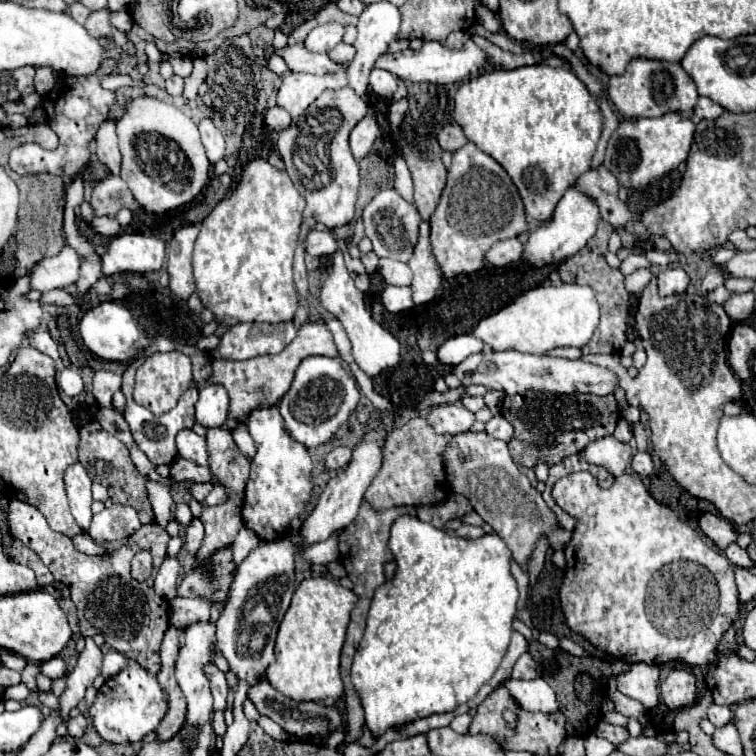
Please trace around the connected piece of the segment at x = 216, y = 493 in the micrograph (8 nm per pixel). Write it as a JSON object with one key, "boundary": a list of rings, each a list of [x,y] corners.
{"boundary":[[[215,484],[213,490],[209,492],[209,496],[201,502],[201,506],[203,506],[203,508],[207,508],[207,506],[217,506],[217,504],[221,504],[225,498],[227,498],[225,488],[223,488],[221,484]]]}

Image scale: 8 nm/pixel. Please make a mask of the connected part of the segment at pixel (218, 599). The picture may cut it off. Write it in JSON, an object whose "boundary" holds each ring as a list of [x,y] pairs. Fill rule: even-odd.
{"boundary":[[[225,546],[215,550],[207,560],[197,560],[177,586],[177,596],[209,598],[213,604],[227,604],[233,584],[233,550]]]}

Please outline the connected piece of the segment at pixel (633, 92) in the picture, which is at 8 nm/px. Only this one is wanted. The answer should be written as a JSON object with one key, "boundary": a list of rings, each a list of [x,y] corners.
{"boundary":[[[643,58],[631,60],[623,76],[613,76],[609,80],[607,96],[623,118],[659,118],[661,114],[669,112],[677,112],[681,116],[691,118],[699,98],[695,82],[677,62],[659,62]]]}

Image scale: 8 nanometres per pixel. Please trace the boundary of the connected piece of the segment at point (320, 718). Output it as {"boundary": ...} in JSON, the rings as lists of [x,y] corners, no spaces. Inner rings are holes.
{"boundary":[[[259,680],[255,686],[251,686],[249,688],[249,698],[255,702],[257,710],[263,716],[269,716],[271,720],[275,720],[291,736],[307,738],[311,734],[327,734],[327,732],[341,730],[341,714],[333,706],[323,706],[323,704],[317,704],[317,702],[297,702],[297,700],[291,700],[291,698],[283,696],[281,692],[277,692],[267,680]]]}

